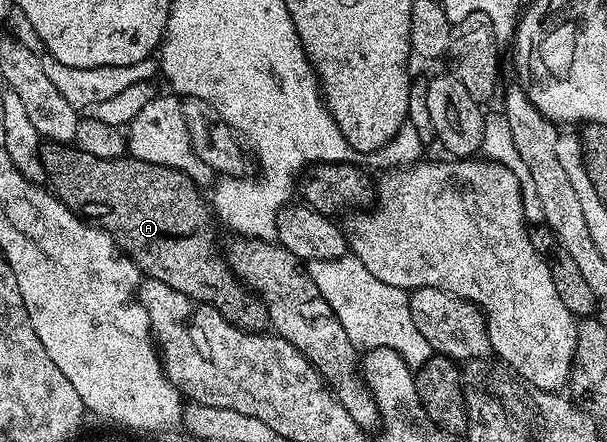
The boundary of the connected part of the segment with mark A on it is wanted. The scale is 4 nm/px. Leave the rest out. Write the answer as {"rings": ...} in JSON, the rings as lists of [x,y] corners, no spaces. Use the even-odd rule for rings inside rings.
{"rings":[[[45,141],[44,144],[42,144],[41,162],[43,163],[43,171],[47,178],[48,188],[52,190],[56,197],[61,200],[67,208],[80,214],[82,218],[100,225],[102,229],[106,229],[106,231],[113,236],[113,240],[116,241],[118,250],[120,250],[124,256],[131,258],[148,280],[158,280],[160,283],[165,283],[167,286],[181,291],[183,295],[189,296],[193,301],[199,301],[202,305],[215,307],[215,311],[219,311],[223,315],[223,319],[227,319],[235,327],[239,327],[248,333],[264,333],[270,328],[269,309],[267,306],[261,302],[260,297],[258,297],[256,293],[246,289],[245,286],[238,281],[236,272],[231,268],[230,262],[228,260],[224,261],[224,259],[221,258],[220,251],[217,250],[217,229],[219,230],[219,225],[215,220],[215,214],[210,202],[207,200],[206,194],[204,197],[204,195],[201,194],[204,192],[202,192],[196,182],[184,174],[183,171],[173,170],[171,167],[159,166],[156,163],[143,162],[141,159],[130,155],[116,157],[115,159],[99,159],[95,155],[87,155],[87,151],[78,149],[76,144],[62,143],[59,141]]]}

